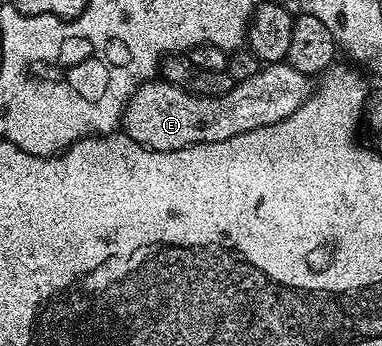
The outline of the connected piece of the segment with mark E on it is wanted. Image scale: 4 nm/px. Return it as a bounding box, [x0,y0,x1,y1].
[121,62,312,150]

